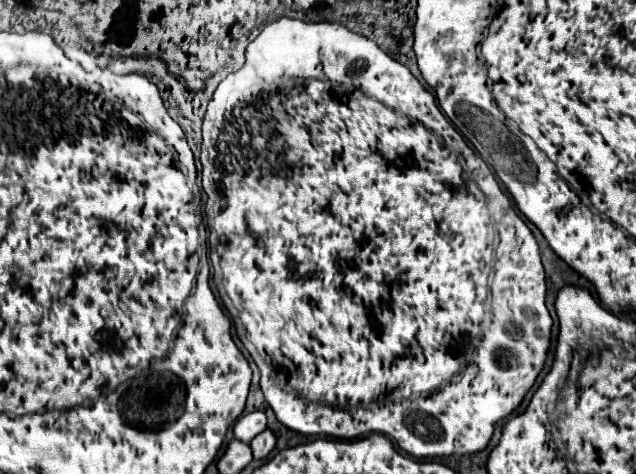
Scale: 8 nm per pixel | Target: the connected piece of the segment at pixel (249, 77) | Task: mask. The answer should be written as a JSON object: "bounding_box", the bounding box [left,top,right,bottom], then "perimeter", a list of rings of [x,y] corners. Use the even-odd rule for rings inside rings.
{"bounding_box":[202,18,552,458],"perimeter":[[[280,18],[272,24],[268,24],[260,36],[248,44],[246,50],[246,64],[238,70],[226,76],[226,82],[220,82],[220,86],[214,92],[214,98],[208,104],[206,116],[204,116],[204,126],[202,126],[202,186],[206,198],[206,224],[208,230],[212,232],[210,236],[210,246],[212,246],[212,260],[214,260],[214,280],[222,278],[224,284],[224,308],[230,314],[236,334],[250,352],[252,360],[260,368],[260,386],[264,392],[266,402],[272,406],[276,412],[276,418],[290,430],[296,430],[300,434],[326,434],[334,438],[344,438],[352,440],[370,432],[384,434],[392,438],[404,452],[416,458],[426,458],[426,456],[450,456],[450,454],[472,454],[480,452],[486,448],[494,424],[502,418],[506,418],[526,396],[526,392],[532,388],[536,382],[538,372],[542,370],[542,364],[546,360],[546,352],[550,346],[550,328],[552,328],[552,318],[546,310],[546,280],[544,280],[544,266],[540,262],[540,252],[538,252],[538,242],[532,236],[530,228],[522,222],[522,218],[514,212],[510,198],[502,192],[500,184],[492,176],[492,170],[486,166],[486,162],[462,140],[462,136],[452,128],[452,124],[446,120],[446,116],[440,112],[440,108],[434,102],[434,96],[424,90],[424,86],[410,74],[410,70],[402,64],[398,64],[394,58],[390,58],[386,52],[382,52],[376,42],[370,38],[364,38],[360,34],[350,32],[346,26],[338,22],[300,22],[292,18]],[[270,362],[278,368],[276,380],[270,384]]]}

